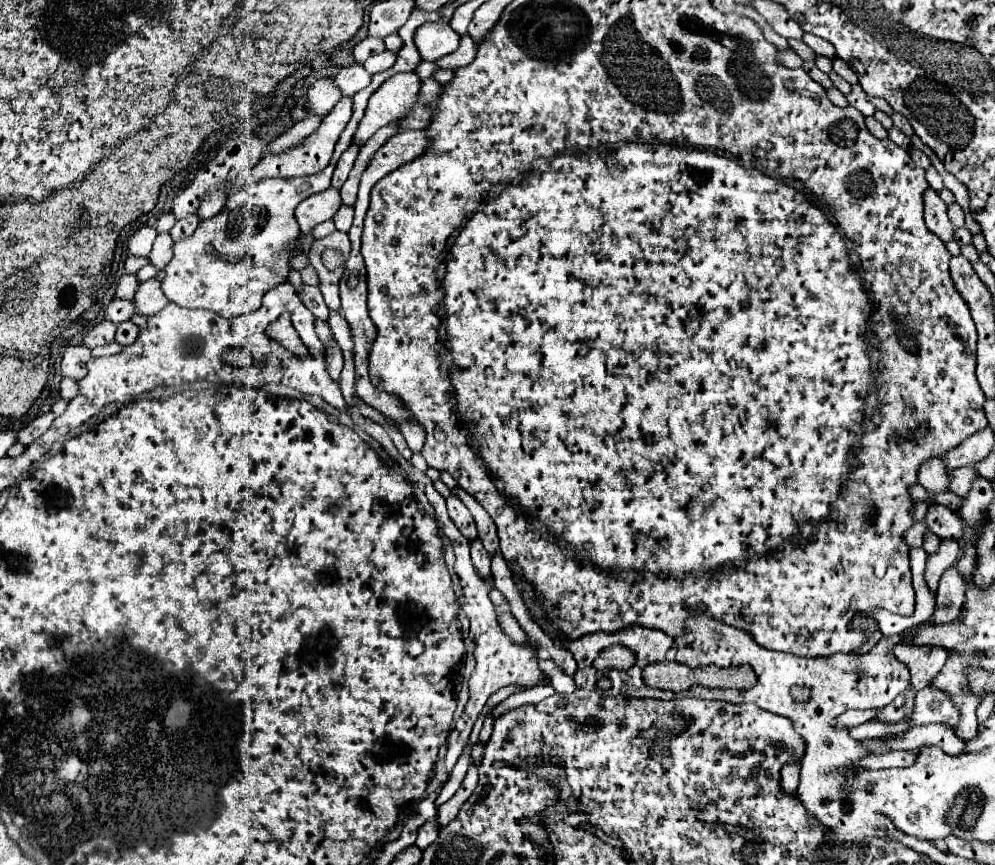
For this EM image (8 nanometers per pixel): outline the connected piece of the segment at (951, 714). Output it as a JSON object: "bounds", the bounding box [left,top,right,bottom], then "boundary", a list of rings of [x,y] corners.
{"bounds":[917,686,959,728],"boundary":[[[933,686],[923,688],[921,692],[917,692],[917,704],[919,704],[917,710],[921,712],[921,724],[943,722],[949,728],[955,728],[959,720],[959,712],[945,692],[935,690]]]}

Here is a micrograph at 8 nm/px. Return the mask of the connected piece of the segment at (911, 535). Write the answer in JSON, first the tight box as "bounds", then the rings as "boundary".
{"bounds":[903,522,927,548],"boundary":[[[915,522],[909,530],[906,530],[903,534],[905,542],[909,542],[911,548],[921,547],[924,542],[924,532],[927,528],[925,522]]]}

